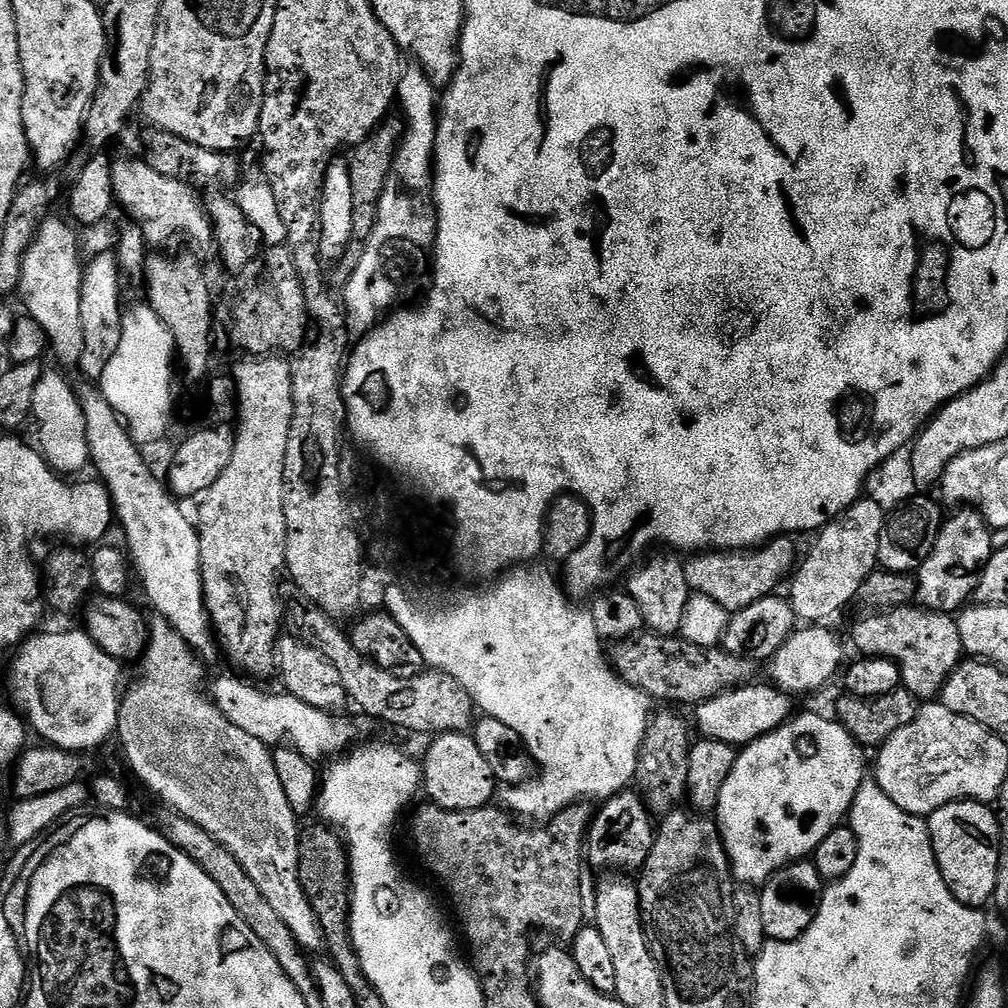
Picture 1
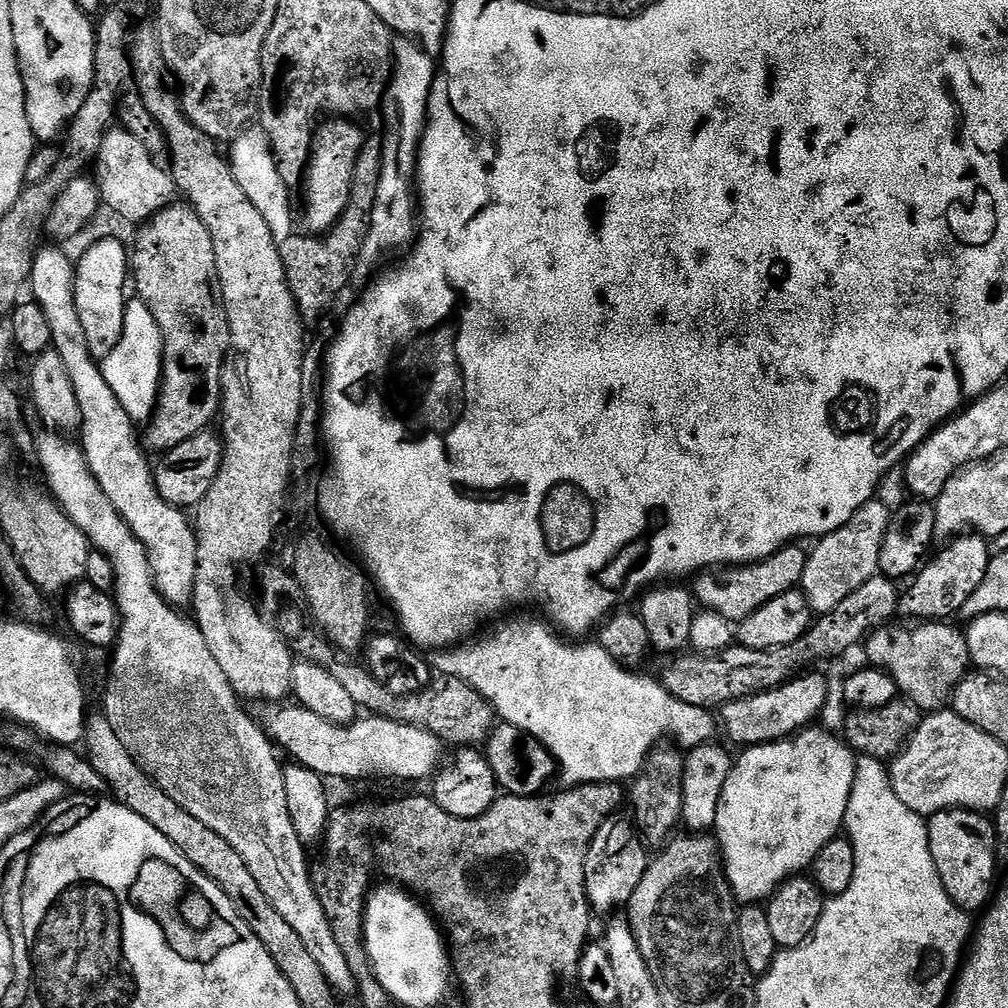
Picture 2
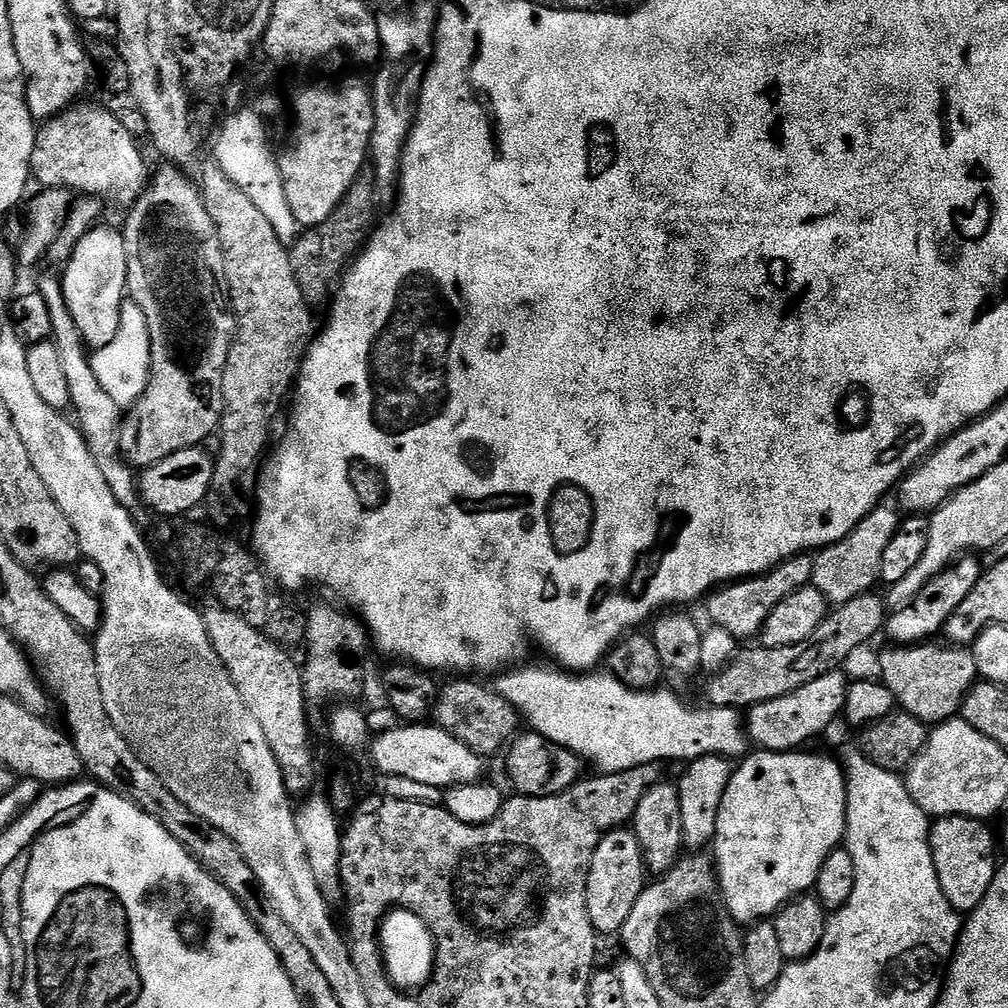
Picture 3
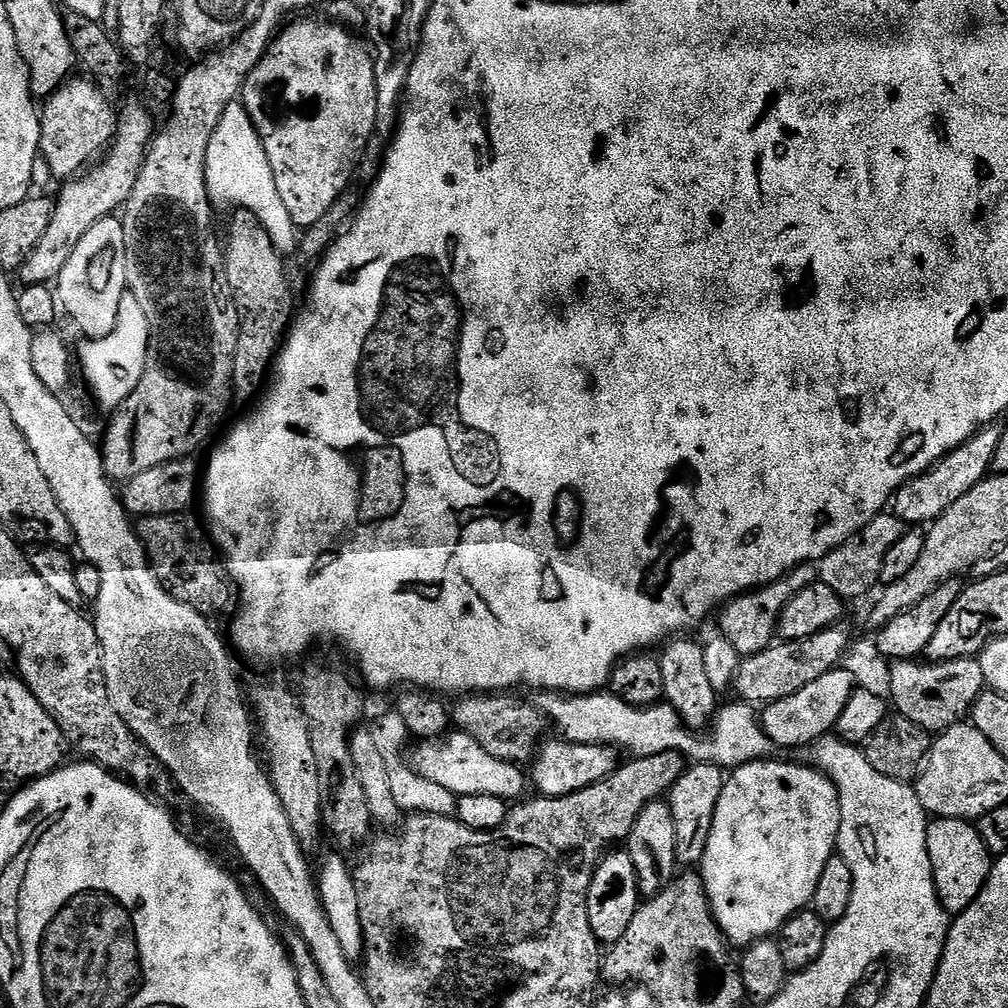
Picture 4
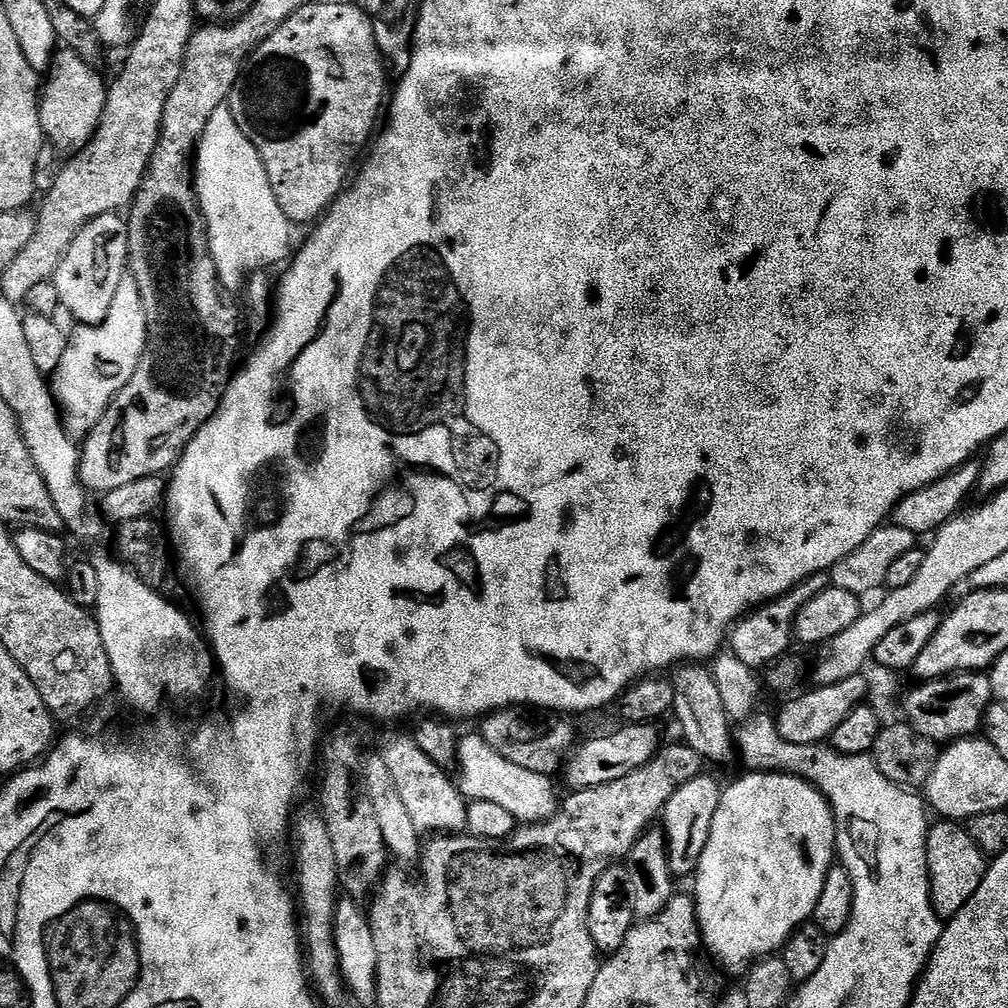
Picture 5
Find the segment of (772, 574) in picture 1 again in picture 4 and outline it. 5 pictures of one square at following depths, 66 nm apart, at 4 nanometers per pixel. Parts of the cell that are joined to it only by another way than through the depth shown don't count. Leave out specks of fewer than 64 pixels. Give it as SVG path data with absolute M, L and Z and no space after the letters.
M815 563L799 564L794 570L790 570L782 578L770 582L766 587L743 592L741 596L734 597L719 609L719 635L726 642L730 642L730 646L734 646L734 650L738 650L741 658L753 656L762 650L771 648L778 636L782 610L786 610L786 606L790 606L792 599L798 598L798 594L802 594L802 590L806 590L806 586L817 583L819 578L820 570Z

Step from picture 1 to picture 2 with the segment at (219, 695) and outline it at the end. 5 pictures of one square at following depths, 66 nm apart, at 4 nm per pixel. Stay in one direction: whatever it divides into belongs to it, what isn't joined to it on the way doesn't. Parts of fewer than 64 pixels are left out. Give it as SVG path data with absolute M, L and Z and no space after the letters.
M291 703L273 707L276 709L268 716L266 731L281 749L284 747L292 754L291 759L295 763L314 770L319 776L337 776L340 780L358 780L362 776L386 776L390 780L428 780L441 767L440 755L446 751L445 745L424 728L415 728L409 724L387 720L384 716L371 714L365 715L365 720L357 718L349 725L335 724L310 710L301 708L299 703Z

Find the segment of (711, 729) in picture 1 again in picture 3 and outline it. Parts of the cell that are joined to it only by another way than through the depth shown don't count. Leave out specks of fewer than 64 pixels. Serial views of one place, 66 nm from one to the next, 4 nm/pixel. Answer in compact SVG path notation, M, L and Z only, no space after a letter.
M837 670L822 674L822 678L814 678L814 682L806 682L806 686L798 686L794 694L786 694L782 698L774 698L770 702L762 702L747 709L746 735L757 749L766 752L790 752L805 747L807 740L820 736L844 711L846 690L849 677Z

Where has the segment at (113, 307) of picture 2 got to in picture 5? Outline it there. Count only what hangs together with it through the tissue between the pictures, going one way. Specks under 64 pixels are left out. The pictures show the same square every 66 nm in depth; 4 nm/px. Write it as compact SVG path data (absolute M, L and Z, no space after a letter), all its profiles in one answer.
M107 212L94 218L74 238L66 258L54 277L63 311L68 311L81 325L95 326L110 314L118 286L126 279L128 262L128 222L123 215Z

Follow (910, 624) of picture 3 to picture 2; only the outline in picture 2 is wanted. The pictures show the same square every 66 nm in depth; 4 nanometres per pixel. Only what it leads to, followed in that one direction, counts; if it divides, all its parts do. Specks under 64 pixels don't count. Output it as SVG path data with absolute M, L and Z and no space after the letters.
M967 532L953 537L941 548L911 577L912 585L903 589L898 609L901 617L909 616L912 622L947 621L960 613L962 606L966 606L966 598L970 598L970 594L982 586L982 578L986 578L988 561L992 556L985 537Z

